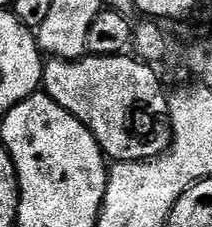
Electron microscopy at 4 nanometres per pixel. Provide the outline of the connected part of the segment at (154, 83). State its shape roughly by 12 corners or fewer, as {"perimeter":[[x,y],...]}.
{"perimeter":[[130,54],[51,59],[42,90],[115,163],[171,148],[169,95]]}

